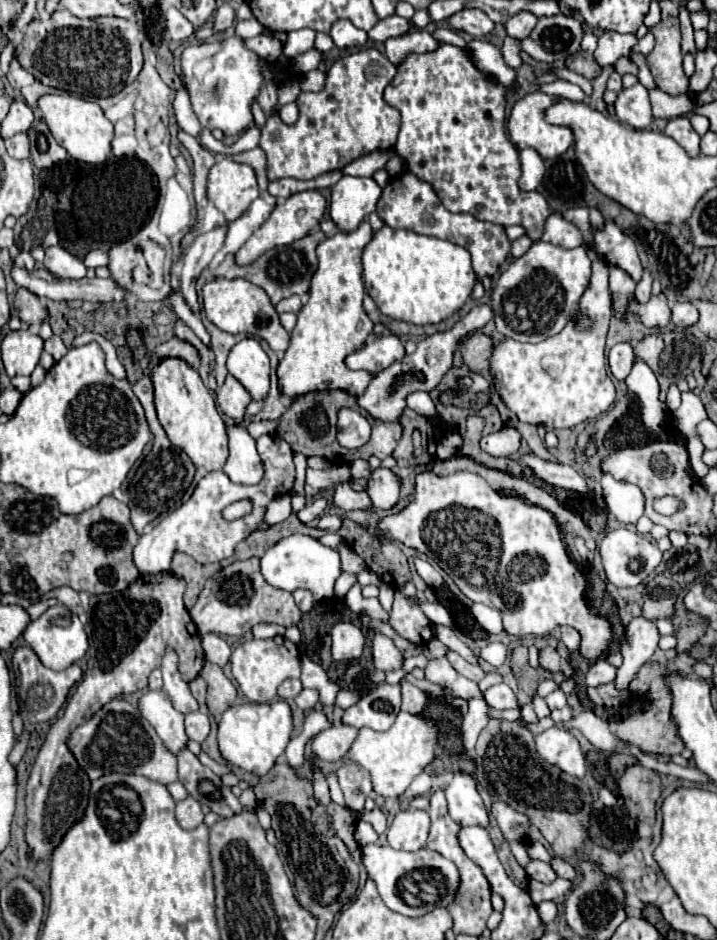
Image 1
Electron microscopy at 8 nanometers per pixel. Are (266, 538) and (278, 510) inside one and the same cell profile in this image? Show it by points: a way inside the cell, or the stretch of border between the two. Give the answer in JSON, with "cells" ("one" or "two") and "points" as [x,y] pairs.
{"cells":"two","points":[[264,526],[270,527],[274,526],[274,524],[280,524],[280,522],[284,522],[293,513]]}

